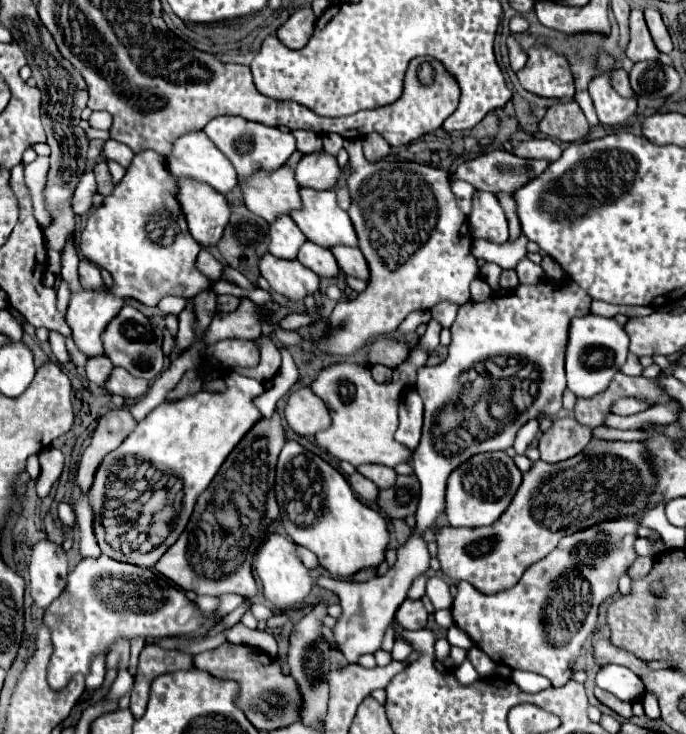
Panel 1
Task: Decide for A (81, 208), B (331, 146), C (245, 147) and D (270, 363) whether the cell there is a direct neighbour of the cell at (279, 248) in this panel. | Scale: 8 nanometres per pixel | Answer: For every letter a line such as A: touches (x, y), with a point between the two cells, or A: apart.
A: apart
B: apart
C: apart
D: apart

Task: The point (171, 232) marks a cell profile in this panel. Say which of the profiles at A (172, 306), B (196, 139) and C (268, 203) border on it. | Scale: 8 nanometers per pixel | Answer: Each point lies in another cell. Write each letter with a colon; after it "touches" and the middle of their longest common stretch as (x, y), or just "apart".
A: touches (171, 295)
B: touches (167, 168)
C: apart

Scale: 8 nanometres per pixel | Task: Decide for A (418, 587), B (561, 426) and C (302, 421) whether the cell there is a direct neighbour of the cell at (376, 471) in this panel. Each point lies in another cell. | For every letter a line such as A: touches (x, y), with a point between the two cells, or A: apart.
A: apart
B: apart
C: apart

